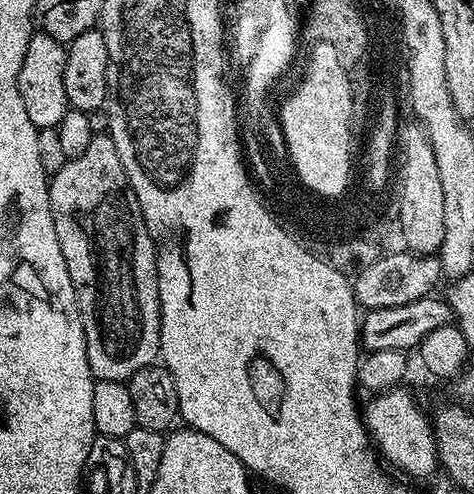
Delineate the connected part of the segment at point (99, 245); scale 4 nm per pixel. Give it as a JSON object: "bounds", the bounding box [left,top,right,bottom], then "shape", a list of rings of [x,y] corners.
{"bounds":[49,133,161,381],"shape":[[[108,133],[94,134],[91,145],[79,153],[79,157],[66,159],[63,169],[56,171],[49,179],[49,204],[51,217],[55,225],[55,237],[59,237],[59,249],[63,253],[63,261],[67,261],[67,273],[71,273],[71,285],[77,294],[77,307],[81,310],[81,320],[87,341],[87,361],[93,370],[94,380],[115,379],[127,381],[139,369],[154,366],[161,353],[161,302],[159,301],[159,281],[157,280],[157,250],[153,247],[151,233],[143,221],[143,213],[139,201],[135,197],[135,189],[131,189],[131,181],[123,169],[123,161],[119,161],[119,153],[115,149],[115,141]]]}

